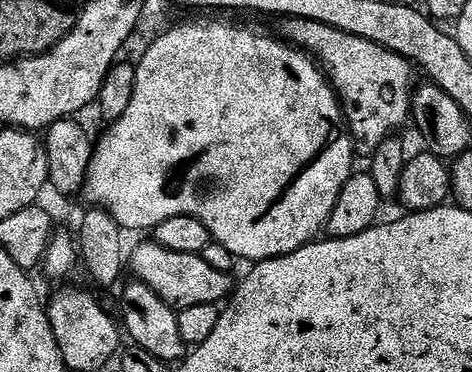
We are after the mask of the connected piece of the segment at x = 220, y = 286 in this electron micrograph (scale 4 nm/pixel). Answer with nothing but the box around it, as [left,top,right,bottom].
[132,240,235,310]

